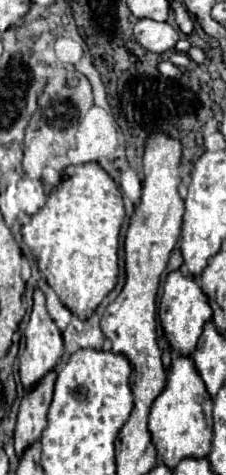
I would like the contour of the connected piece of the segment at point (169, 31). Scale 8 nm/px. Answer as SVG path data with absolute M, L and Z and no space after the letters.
M142 18L134 26L134 38L150 52L162 54L174 48L180 38L180 32L168 22L154 22L150 18Z

